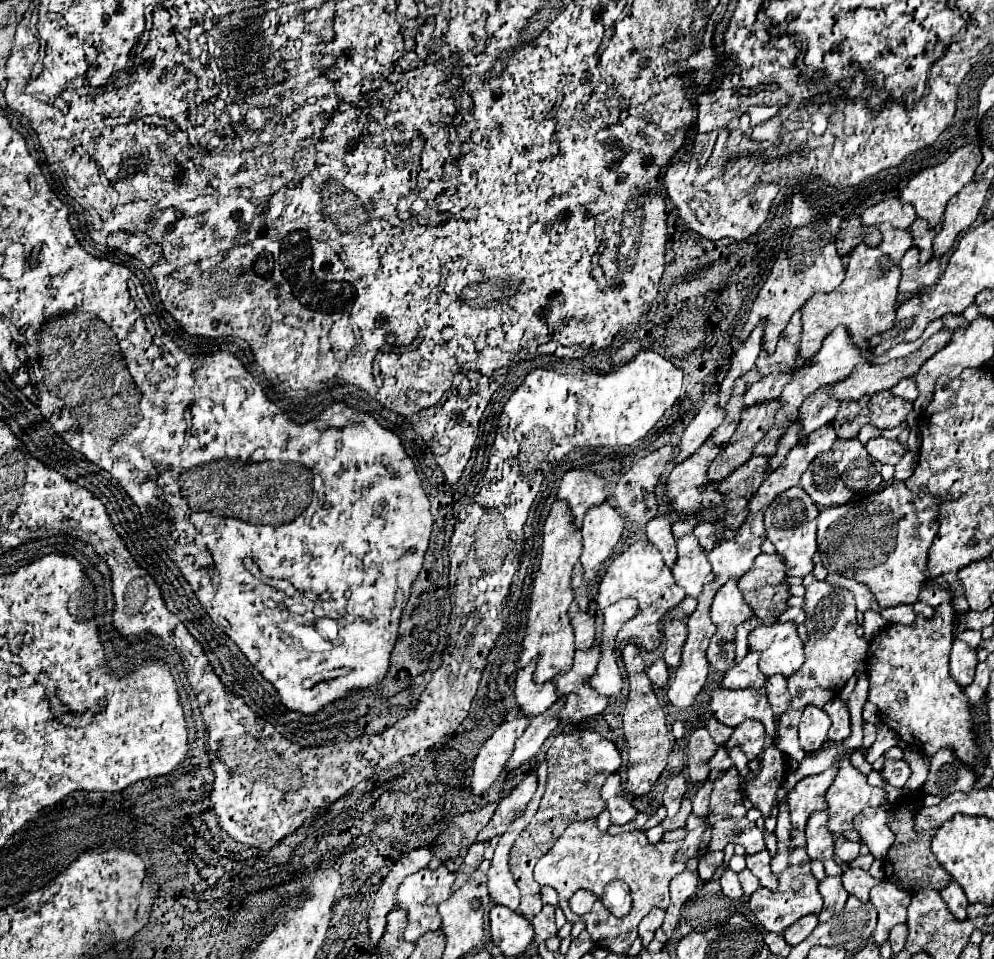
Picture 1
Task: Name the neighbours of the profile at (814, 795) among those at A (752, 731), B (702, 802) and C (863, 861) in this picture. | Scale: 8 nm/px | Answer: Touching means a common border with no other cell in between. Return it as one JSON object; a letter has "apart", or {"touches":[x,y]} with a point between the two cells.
{"A":"apart","B":"apart","C":"apart"}

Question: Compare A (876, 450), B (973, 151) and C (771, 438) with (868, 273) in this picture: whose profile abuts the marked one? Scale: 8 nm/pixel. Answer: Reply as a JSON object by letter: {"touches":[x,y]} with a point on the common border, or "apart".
{"A":"apart","B":"apart","C":{"touches":[848,335]}}

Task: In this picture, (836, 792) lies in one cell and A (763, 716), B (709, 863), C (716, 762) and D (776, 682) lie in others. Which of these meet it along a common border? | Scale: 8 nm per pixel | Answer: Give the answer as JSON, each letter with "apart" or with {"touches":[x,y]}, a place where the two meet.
{"A":"apart","B":"apart","C":"apart","D":"apart"}

